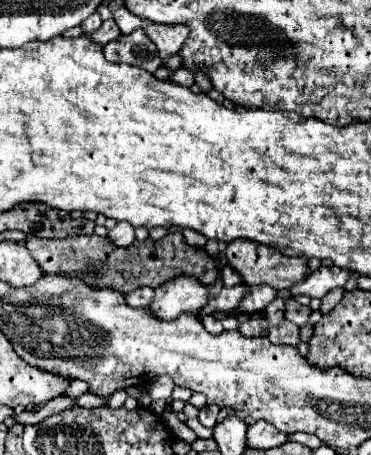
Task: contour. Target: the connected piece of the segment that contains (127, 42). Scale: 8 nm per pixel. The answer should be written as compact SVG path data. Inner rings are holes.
M134 30L132 34L118 36L116 40L108 42L104 46L104 56L108 62L124 62L140 66L152 74L162 66L158 50L144 30Z

